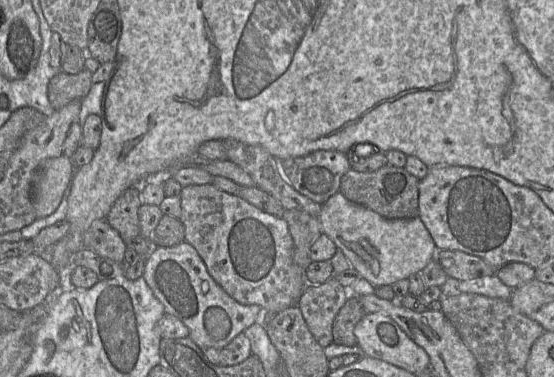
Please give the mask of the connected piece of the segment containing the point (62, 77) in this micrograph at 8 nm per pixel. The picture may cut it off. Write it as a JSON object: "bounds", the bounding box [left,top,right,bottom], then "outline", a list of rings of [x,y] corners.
{"bounds":[48,68,93,110],"outline":[[[84,68],[79,73],[57,73],[48,84],[48,99],[54,110],[59,110],[73,100],[82,100],[93,85],[92,72]]]}

